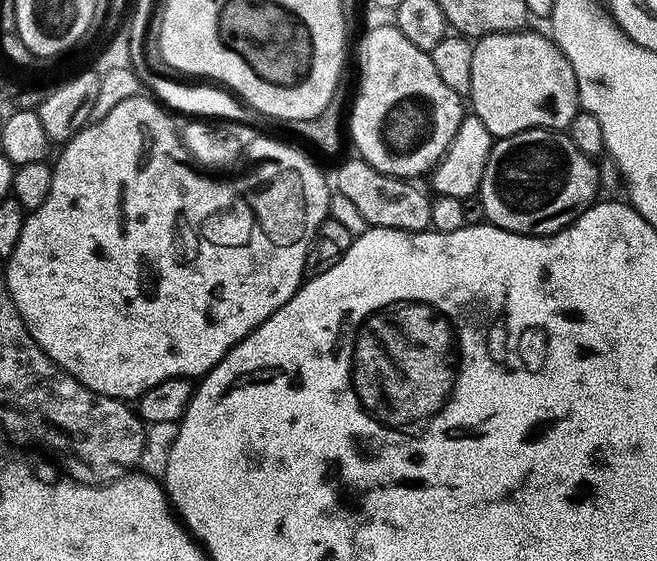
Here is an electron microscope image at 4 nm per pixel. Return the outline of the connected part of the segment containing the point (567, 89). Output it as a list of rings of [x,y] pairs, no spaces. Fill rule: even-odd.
[[[528,31],[493,32],[479,37],[472,49],[471,111],[494,138],[515,136],[518,132],[534,128],[564,130],[572,123],[572,118],[578,111],[576,71],[572,69],[571,62],[547,35],[539,36],[536,32]],[[508,100],[513,108],[508,108]]]

